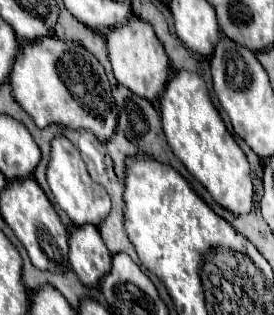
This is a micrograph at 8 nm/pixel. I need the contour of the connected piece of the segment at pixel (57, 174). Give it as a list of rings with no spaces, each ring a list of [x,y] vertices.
[[[56,137],[52,141],[52,155],[50,155],[50,165],[48,165],[46,177],[48,177],[56,203],[60,205],[60,209],[66,211],[66,215],[72,219],[74,225],[90,223],[90,225],[98,227],[100,221],[104,221],[104,217],[110,213],[110,197],[108,197],[106,189],[100,183],[90,179],[78,149],[66,137]]]

